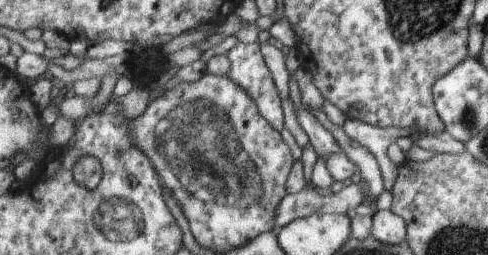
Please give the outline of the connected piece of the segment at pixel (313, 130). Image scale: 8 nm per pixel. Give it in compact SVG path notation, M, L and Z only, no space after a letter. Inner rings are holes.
M303 105L295 110L295 115L300 128L306 133L308 142L318 158L326 160L329 156L339 152L339 147L330 133L308 113Z

